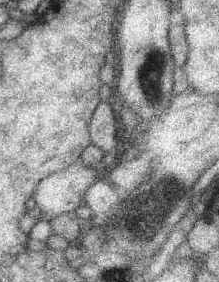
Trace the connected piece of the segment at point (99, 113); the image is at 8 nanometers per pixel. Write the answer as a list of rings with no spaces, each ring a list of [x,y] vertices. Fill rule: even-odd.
[[[100,102],[95,108],[88,125],[90,143],[96,145],[103,153],[115,150],[117,130],[109,104]]]

